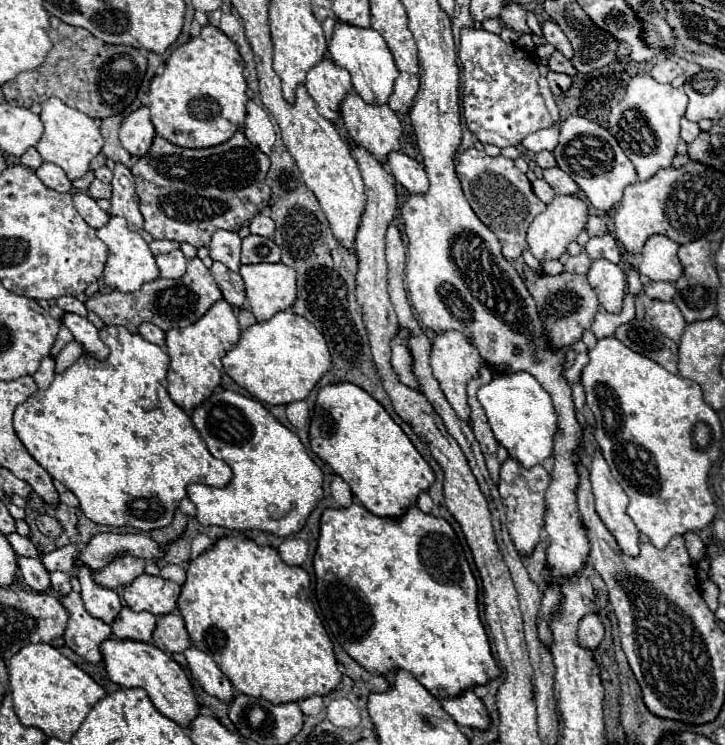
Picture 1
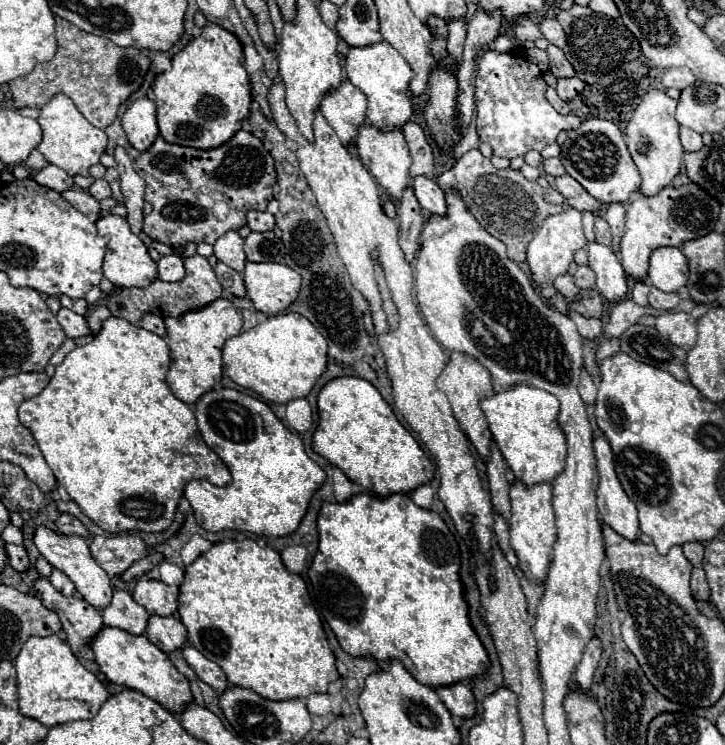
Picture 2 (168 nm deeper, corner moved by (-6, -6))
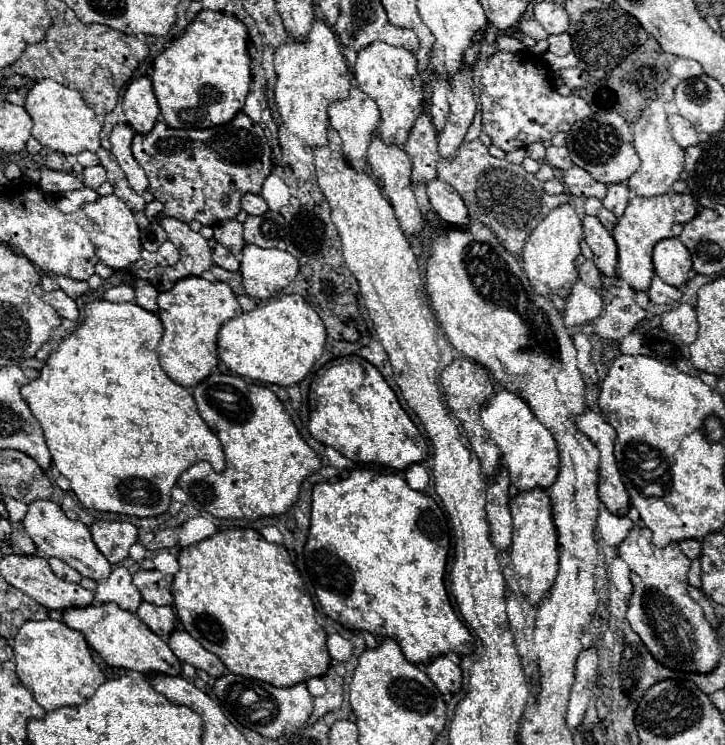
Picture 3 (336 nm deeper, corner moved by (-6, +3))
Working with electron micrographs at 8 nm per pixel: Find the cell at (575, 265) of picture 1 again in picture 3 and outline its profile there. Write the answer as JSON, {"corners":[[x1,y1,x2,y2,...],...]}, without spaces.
{"corners":[[587,259,581,267,579,267,579,277,583,279,585,285,589,287,597,287,601,283,601,273,597,271,597,267,593,265,591,259]]}

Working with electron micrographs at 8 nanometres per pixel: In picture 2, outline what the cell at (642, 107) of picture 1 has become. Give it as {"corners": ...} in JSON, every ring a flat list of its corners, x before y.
{"corners":[[651,90,643,96,641,104,635,108,633,118,627,124,625,142,633,156,633,162,641,172,643,182,639,192,643,196,659,194,665,186,673,182,683,164,683,146,679,142,679,124,675,120,675,108,677,100,669,98,665,90]]}

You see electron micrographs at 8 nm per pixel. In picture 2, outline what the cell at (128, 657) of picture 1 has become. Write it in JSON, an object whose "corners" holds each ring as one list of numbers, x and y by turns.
{"corners":[[103,626,93,636,89,646,95,652,99,670,107,676,107,680,133,688,133,690,149,696,151,700,159,702,161,706,165,706,167,710,171,710,175,714,183,712,183,708,193,700,189,680,173,666,169,656,165,652,161,652,155,644,151,644,145,636,135,636,121,628]]}

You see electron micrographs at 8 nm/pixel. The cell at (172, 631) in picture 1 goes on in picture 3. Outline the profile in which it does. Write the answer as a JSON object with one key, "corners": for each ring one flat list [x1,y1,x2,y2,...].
{"corners":[[141,603,137,615,153,633,157,633,163,639,167,639,177,629,177,617,173,613,173,607,157,607,151,603]]}

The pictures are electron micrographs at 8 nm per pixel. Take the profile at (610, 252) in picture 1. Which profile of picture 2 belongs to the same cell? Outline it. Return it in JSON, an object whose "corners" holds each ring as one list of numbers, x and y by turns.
{"corners":[[609,204,607,212,605,212,605,220,611,226,613,232,613,246,619,244,623,230,625,230,625,206,623,204]]}

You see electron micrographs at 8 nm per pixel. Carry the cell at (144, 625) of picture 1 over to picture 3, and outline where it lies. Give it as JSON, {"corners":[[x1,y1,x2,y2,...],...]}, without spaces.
{"corners":[[121,565,113,567,113,573,105,581,97,583,95,597,97,603,115,603,129,613,137,613,137,607,143,601,141,593,131,583,131,573]]}

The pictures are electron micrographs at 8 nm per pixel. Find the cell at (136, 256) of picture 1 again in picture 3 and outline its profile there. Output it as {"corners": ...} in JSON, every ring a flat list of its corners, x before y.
{"corners":[[115,195,101,197,99,201,85,205,83,213,85,213,87,223,89,223,89,237,97,245,97,255,107,267,121,271,121,269,127,269,129,265,133,265,141,259,143,245,141,245,139,227,133,221,133,211,119,197,115,197]]}

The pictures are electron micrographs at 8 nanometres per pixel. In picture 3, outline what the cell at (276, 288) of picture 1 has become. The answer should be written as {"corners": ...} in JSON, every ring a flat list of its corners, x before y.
{"corners":[[245,245,241,251,241,275,245,289,255,299,271,299,285,291,297,277,297,259,281,249,263,249,257,245]]}

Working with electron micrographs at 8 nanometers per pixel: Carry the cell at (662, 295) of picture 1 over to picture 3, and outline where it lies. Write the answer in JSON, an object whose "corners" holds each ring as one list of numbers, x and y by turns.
{"corners":[[657,275,653,277,647,293,649,293,651,303,655,303,655,305,659,305,659,303,673,303,673,301,679,301,679,299,681,299,681,291,679,291,677,287,665,283,665,281,663,281,661,277,657,277]]}

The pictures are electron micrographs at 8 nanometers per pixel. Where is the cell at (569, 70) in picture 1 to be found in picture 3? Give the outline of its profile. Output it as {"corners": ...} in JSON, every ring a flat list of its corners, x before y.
{"corners":[[567,33,563,35,551,35,549,37,549,51,555,55,567,55,571,49,571,39]]}

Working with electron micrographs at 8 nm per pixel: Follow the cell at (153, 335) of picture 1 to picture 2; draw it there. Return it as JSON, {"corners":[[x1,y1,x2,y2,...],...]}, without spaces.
{"corners":[[147,312,143,318,141,318,141,326,145,328,145,330,151,330,151,332,155,332,155,334,159,334,159,336,167,336,165,334,165,324,163,324,163,318,161,316,153,316,151,312]]}

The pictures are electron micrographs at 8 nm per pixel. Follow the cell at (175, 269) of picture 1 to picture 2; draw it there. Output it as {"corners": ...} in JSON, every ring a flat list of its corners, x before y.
{"corners":[[175,254,163,256,157,262,157,278,165,280,165,282,177,282,185,276,185,268,183,268,183,260]]}

